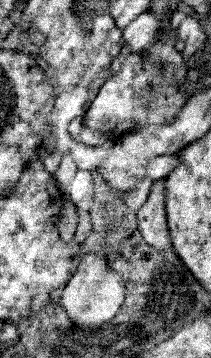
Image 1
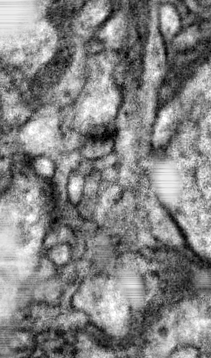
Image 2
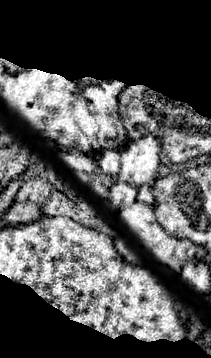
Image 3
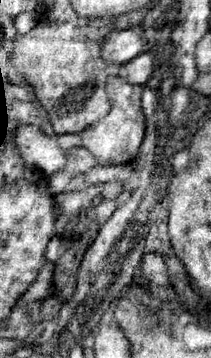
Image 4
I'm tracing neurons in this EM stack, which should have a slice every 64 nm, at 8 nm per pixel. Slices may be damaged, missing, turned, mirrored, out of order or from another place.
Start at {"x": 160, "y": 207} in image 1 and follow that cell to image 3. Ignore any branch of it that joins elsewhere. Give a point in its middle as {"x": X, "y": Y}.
{"x": 24, "y": 213}

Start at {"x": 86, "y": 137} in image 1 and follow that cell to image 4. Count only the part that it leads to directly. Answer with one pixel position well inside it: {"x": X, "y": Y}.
{"x": 79, "y": 162}

